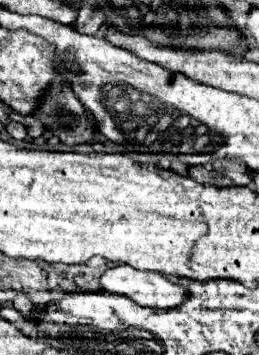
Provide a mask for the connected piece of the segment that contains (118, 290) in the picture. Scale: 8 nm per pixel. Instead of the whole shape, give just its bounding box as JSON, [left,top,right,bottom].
[101,264,185,308]

